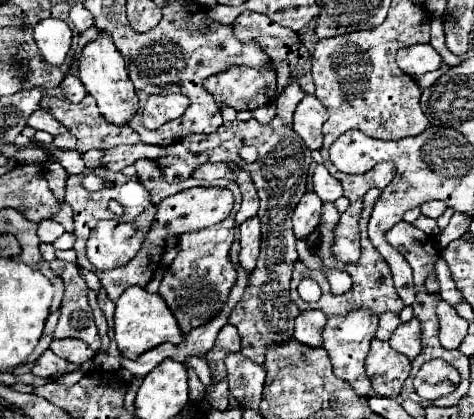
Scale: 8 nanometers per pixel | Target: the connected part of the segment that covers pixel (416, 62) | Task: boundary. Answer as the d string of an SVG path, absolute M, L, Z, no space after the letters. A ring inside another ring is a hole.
M413 44L407 48L399 48L397 66L411 78L419 78L427 72L441 68L441 54L431 44Z

